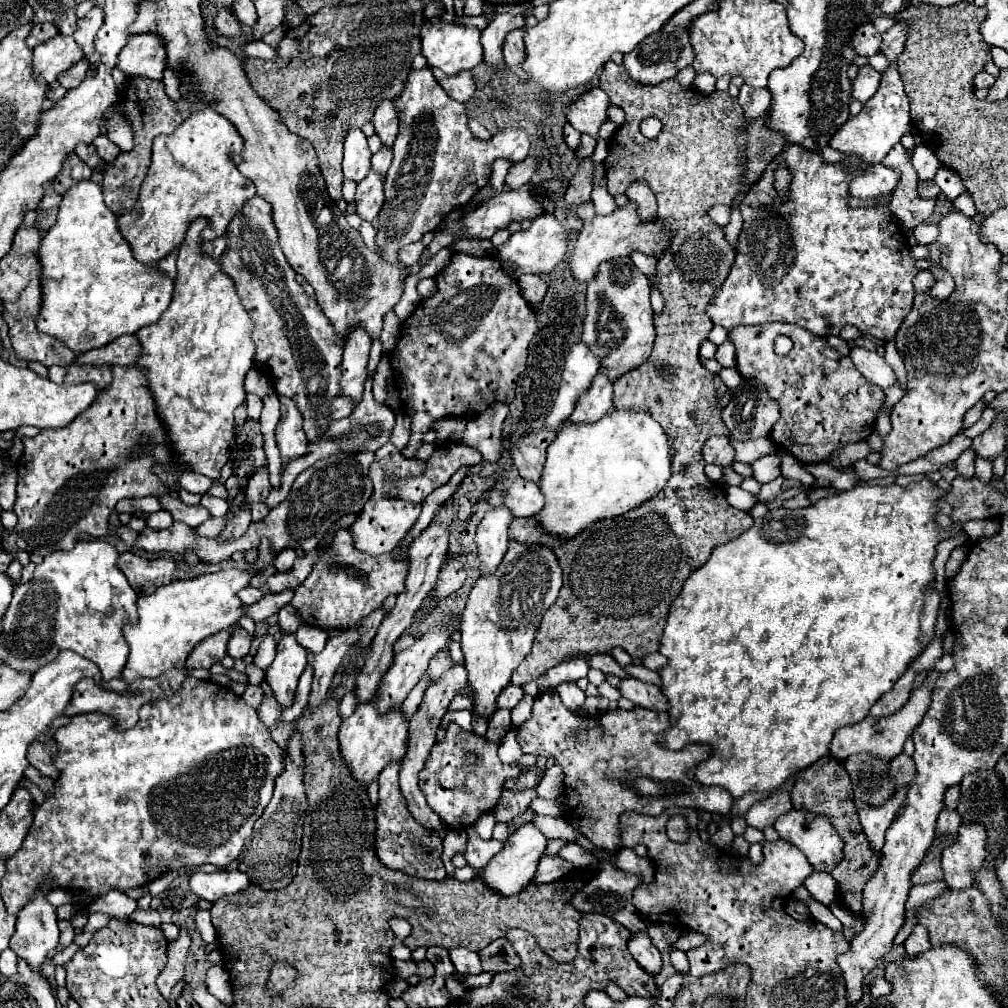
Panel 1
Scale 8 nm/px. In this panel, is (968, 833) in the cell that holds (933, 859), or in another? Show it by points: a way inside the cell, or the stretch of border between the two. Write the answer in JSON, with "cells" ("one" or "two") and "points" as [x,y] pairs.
{"cells":"two","points":[[944,881],[944,872],[941,866],[941,856],[945,848],[955,845],[958,842],[958,833]]}

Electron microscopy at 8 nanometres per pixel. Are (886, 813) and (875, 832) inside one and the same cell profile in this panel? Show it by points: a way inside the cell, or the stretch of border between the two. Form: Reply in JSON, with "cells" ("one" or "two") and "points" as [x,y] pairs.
{"cells":"one","points":[[870,824]]}

